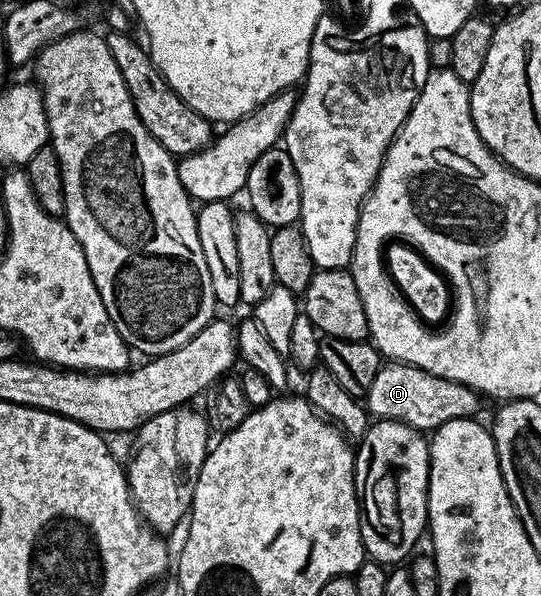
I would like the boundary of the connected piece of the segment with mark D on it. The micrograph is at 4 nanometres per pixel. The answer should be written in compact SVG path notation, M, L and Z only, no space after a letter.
M387 360L376 371L376 380L368 387L364 404L374 419L403 421L419 431L433 431L452 419L477 418L483 398L478 390L440 375L432 375L403 361Z

